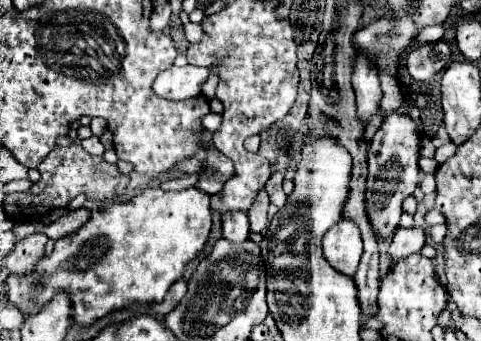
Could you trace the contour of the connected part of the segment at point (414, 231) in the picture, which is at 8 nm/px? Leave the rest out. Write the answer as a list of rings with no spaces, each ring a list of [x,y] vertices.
[[[399,227],[393,235],[393,241],[391,241],[391,247],[389,247],[389,255],[391,255],[391,261],[397,261],[401,257],[407,257],[411,253],[419,253],[425,245],[425,231],[421,227],[411,227],[411,229],[405,229],[405,227]]]

